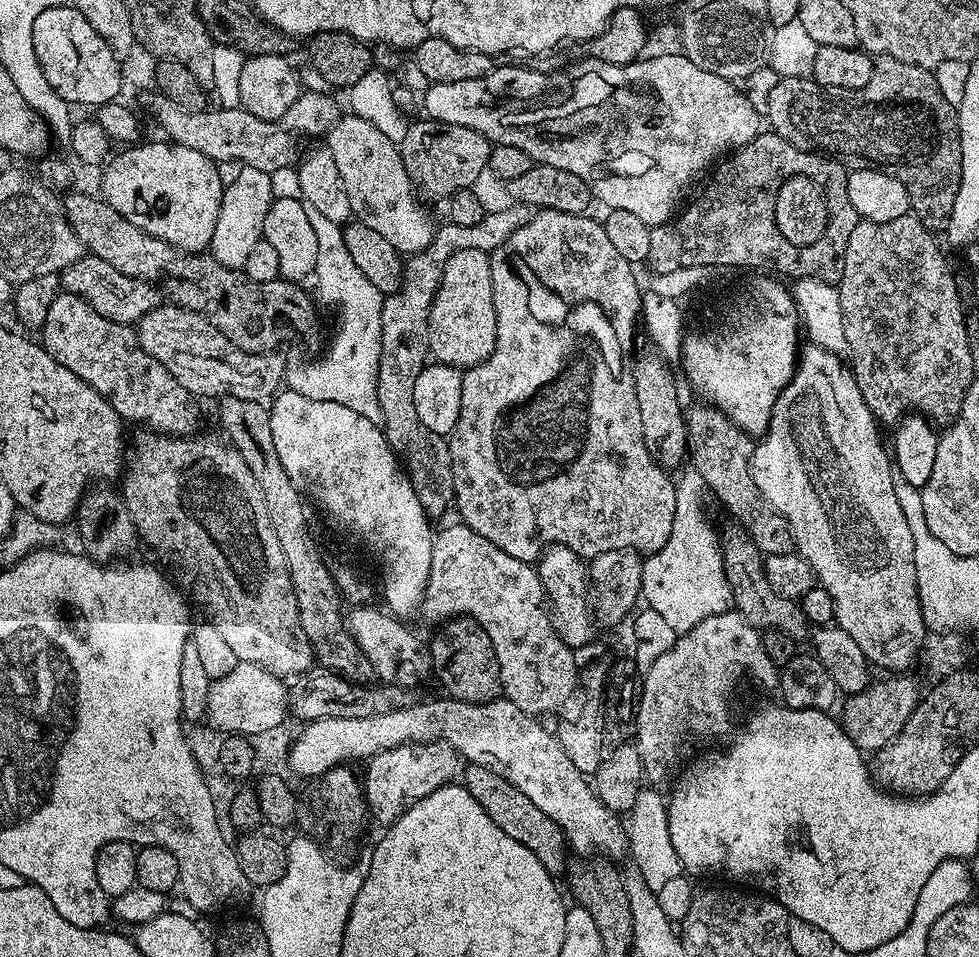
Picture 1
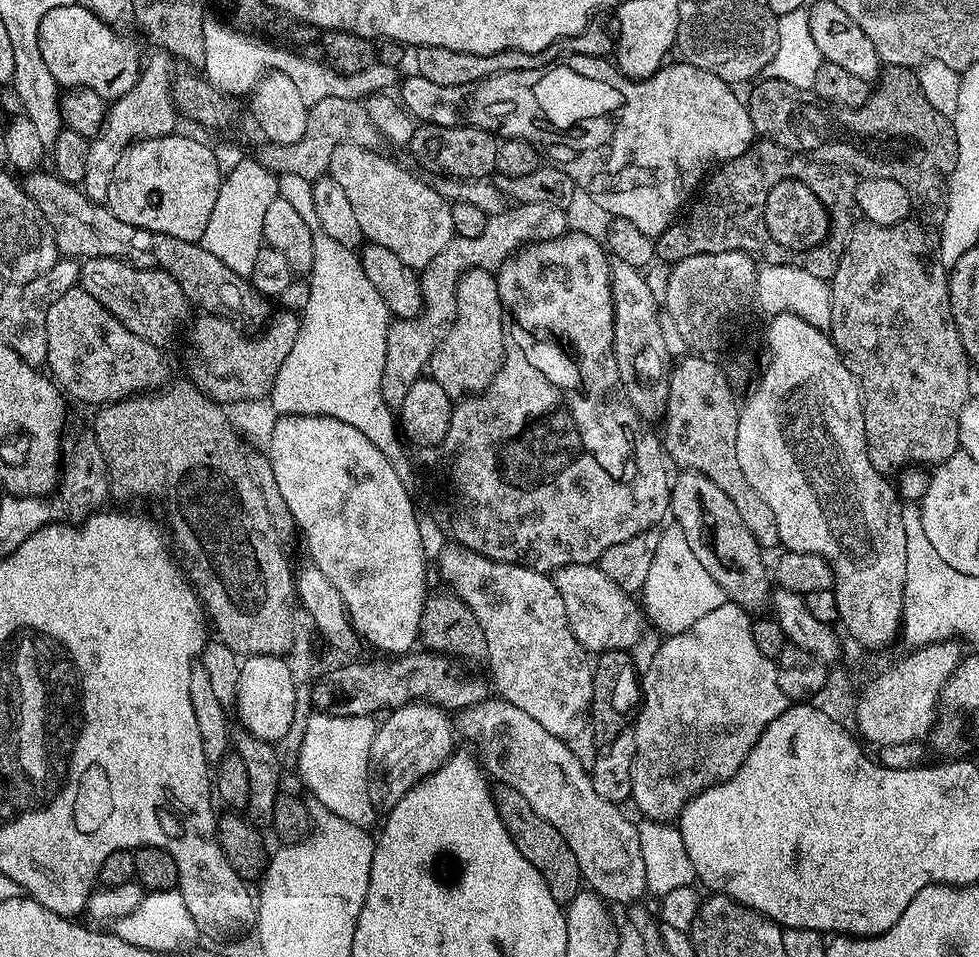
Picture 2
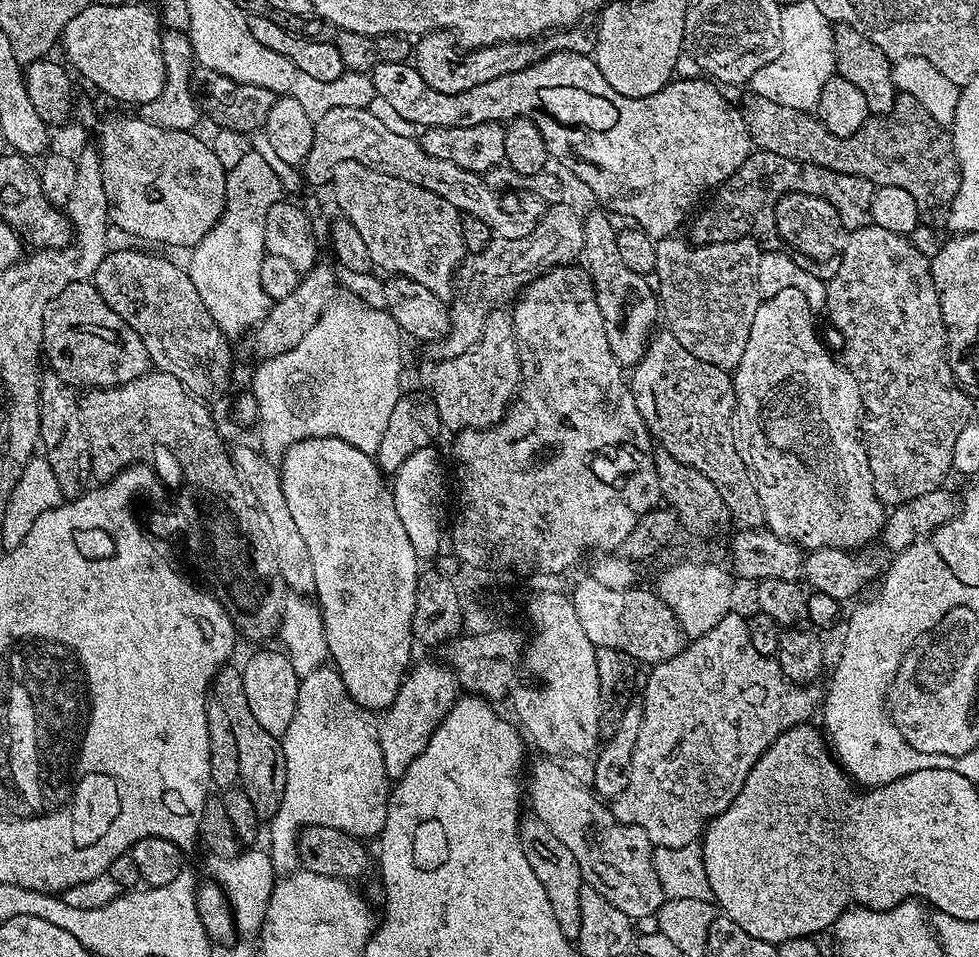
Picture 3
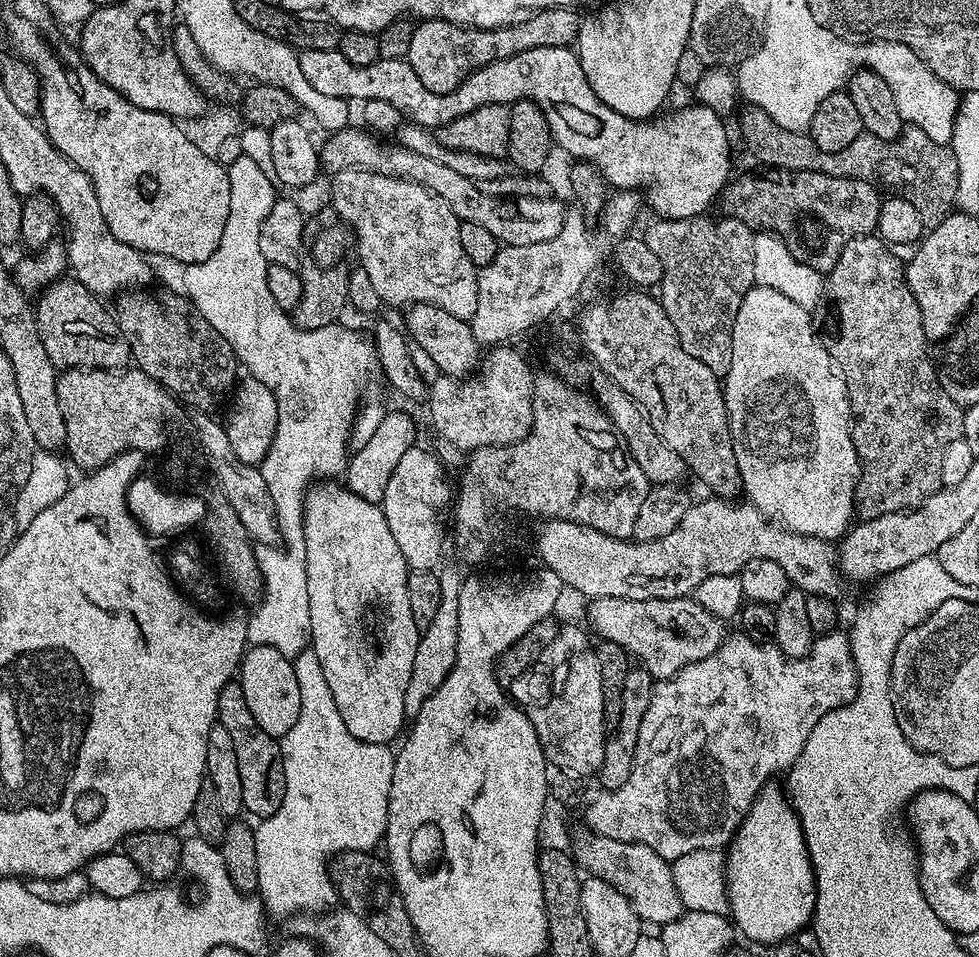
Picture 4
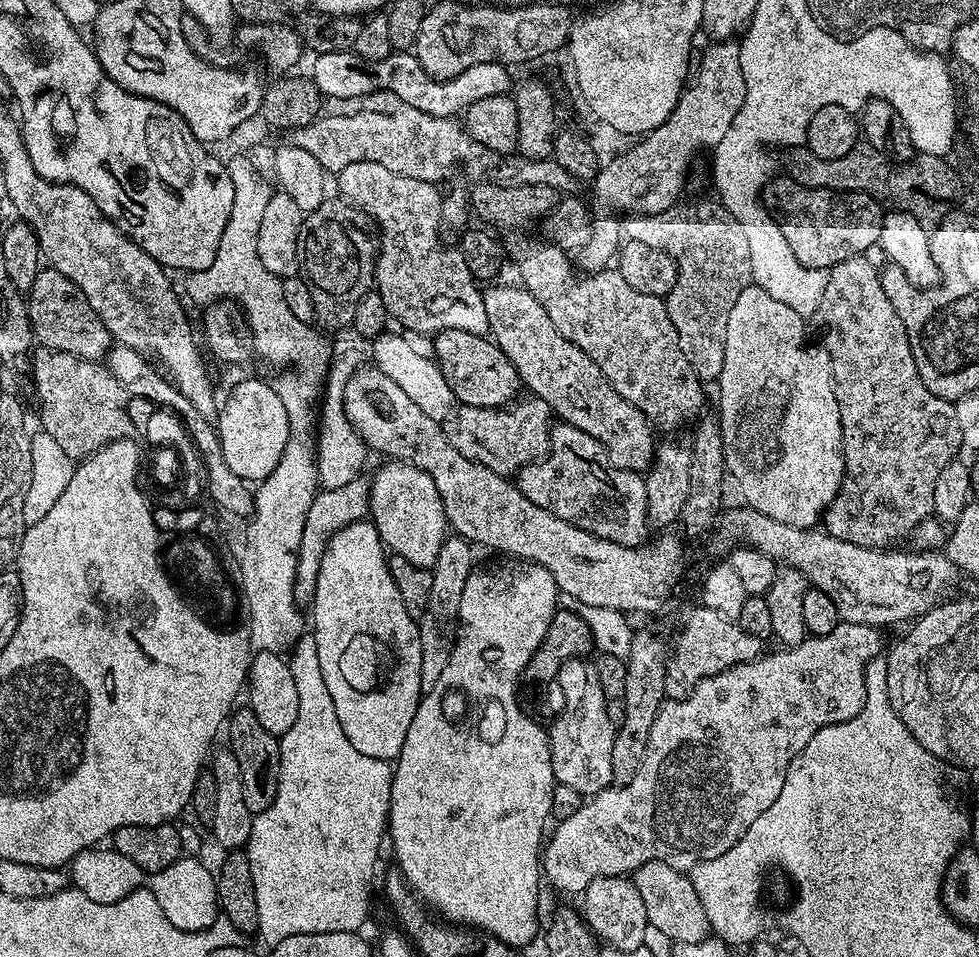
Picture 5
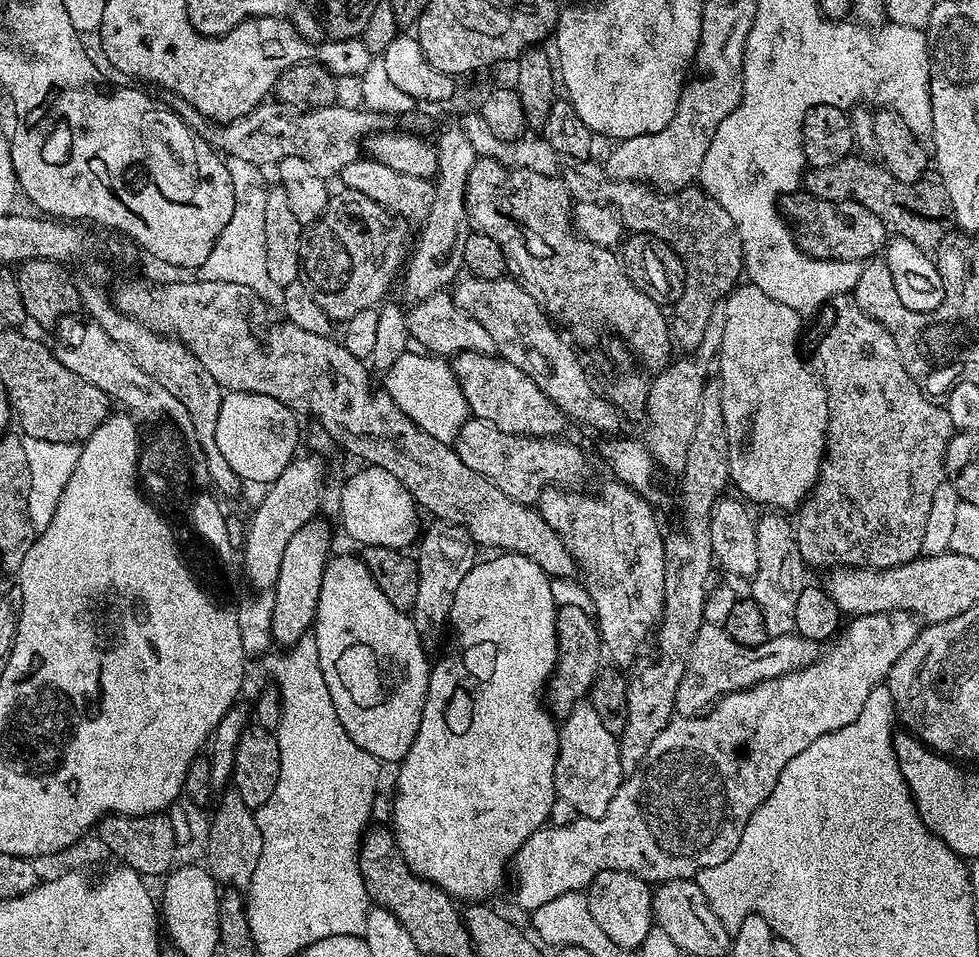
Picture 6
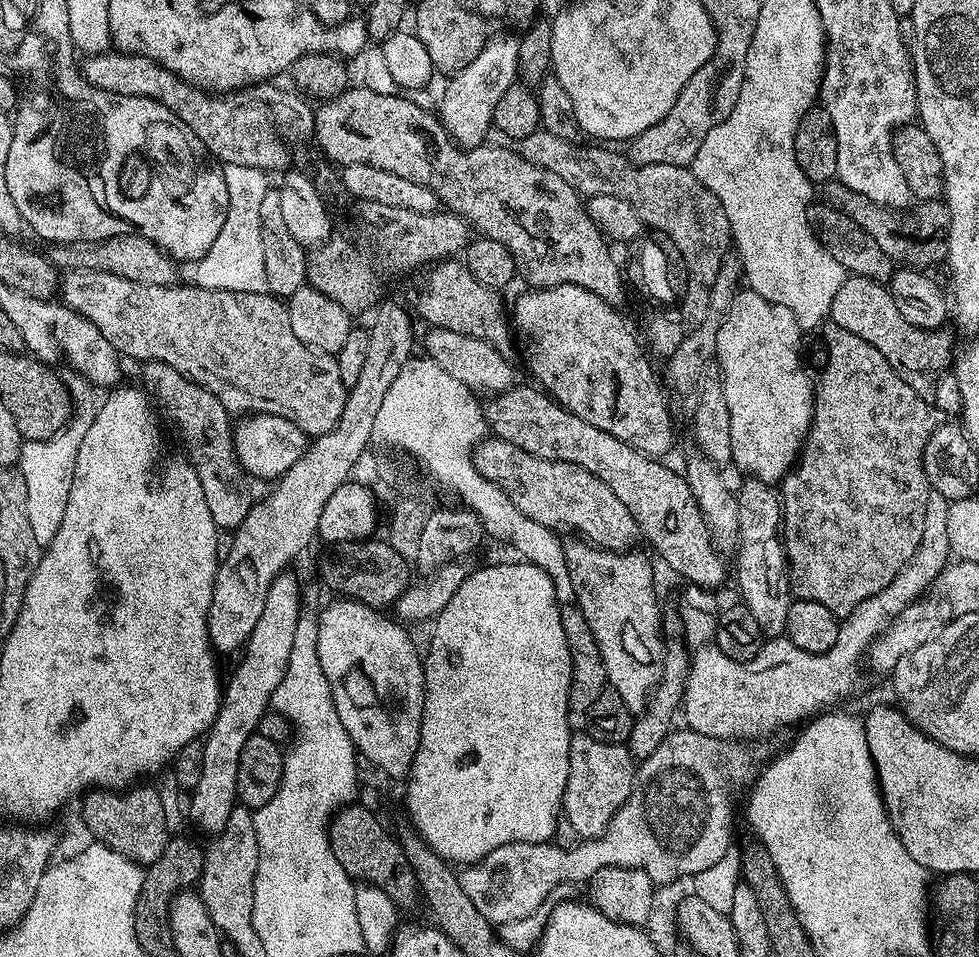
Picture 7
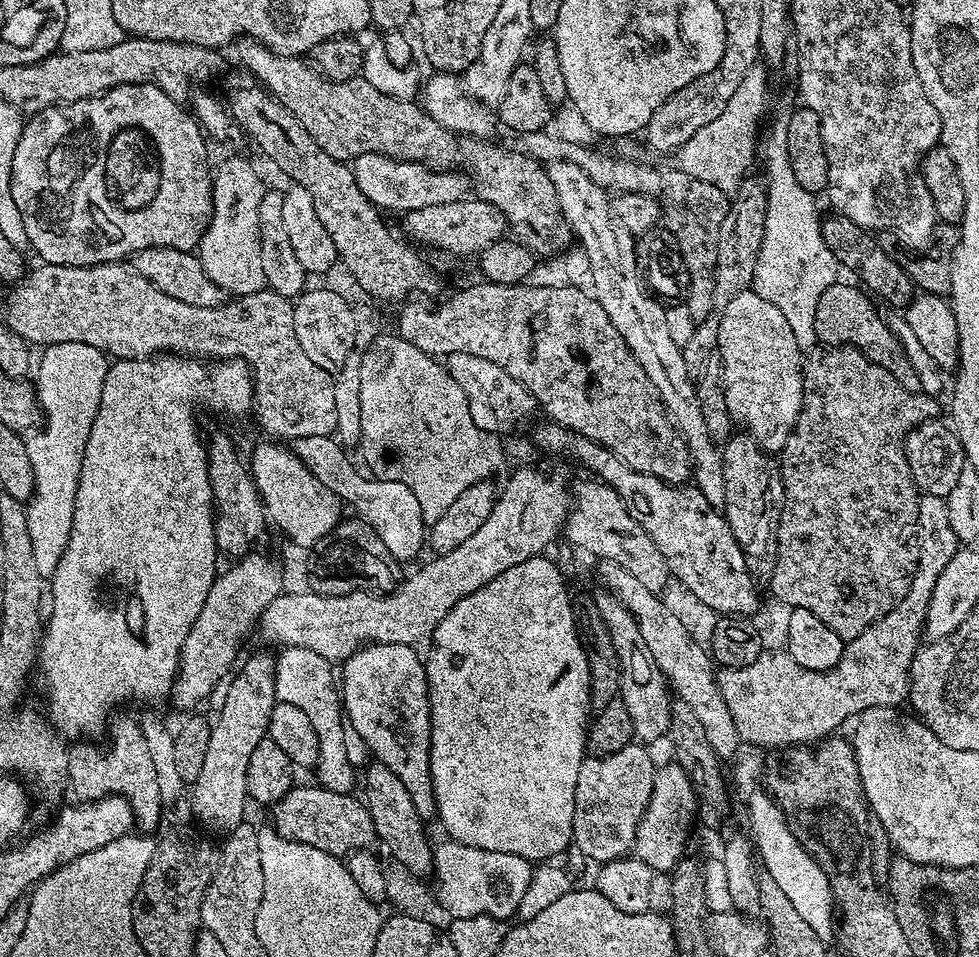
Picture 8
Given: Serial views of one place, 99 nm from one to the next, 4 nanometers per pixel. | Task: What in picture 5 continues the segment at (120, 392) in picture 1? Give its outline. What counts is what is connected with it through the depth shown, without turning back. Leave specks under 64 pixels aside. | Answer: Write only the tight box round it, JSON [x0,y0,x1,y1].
[27,266,114,361]

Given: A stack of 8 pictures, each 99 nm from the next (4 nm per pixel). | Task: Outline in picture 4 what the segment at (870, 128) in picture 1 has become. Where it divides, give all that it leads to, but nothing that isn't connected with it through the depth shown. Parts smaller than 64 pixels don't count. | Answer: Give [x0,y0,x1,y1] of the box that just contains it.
[739,103,958,230]

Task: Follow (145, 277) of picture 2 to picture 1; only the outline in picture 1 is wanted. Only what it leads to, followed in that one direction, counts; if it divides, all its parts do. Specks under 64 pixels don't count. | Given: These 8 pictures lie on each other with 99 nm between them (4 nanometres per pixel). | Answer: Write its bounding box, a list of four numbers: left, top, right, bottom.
[59,254,162,326]

